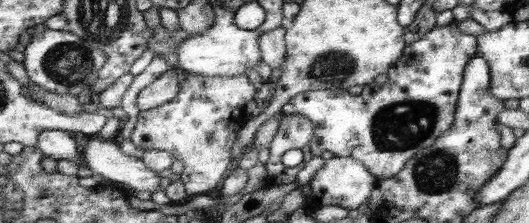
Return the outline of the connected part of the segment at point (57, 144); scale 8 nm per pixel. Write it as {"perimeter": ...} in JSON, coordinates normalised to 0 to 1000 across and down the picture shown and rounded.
{"perimeter":[[[95,578],[76,587],[72,664],[87,695],[110,717],[134,717],[151,749],[159,744],[151,623],[144,623],[138,601],[113,578]]]}

